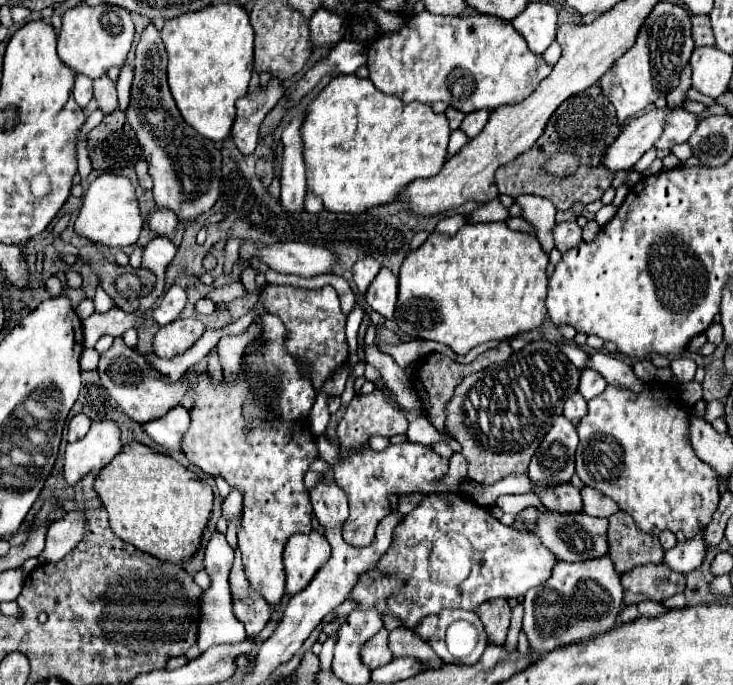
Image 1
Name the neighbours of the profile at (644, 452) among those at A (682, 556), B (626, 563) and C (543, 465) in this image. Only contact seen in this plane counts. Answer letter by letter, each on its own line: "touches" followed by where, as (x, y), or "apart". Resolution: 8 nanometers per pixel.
A: touches (694, 537)
B: touches (635, 524)
C: touches (576, 448)

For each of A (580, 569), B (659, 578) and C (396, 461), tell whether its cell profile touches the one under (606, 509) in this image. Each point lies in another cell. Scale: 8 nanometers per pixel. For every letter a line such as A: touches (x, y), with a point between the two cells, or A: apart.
A: apart
B: apart
C: apart

